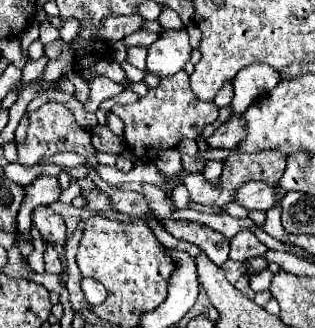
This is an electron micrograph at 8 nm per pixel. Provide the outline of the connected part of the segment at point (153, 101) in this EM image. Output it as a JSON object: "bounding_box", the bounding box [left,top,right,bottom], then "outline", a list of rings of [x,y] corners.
{"bounding_box":[112,72,218,158],"outline":[[[178,72],[172,78],[162,78],[154,90],[138,98],[134,104],[114,104],[112,112],[124,122],[124,142],[138,158],[156,158],[164,150],[174,148],[180,140],[196,140],[202,128],[214,124],[218,118],[218,106],[214,102],[200,102],[192,94],[188,84],[188,74]]]}

